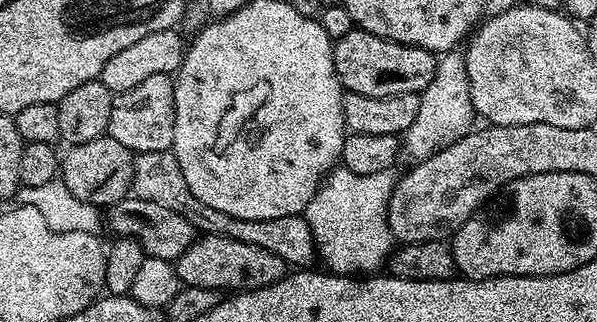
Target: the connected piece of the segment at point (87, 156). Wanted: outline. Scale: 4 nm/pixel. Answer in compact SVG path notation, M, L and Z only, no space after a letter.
M108 134L72 145L64 153L61 161L60 177L75 198L91 202L100 208L109 208L124 199L132 189L134 176L134 153L131 153L121 142Z

